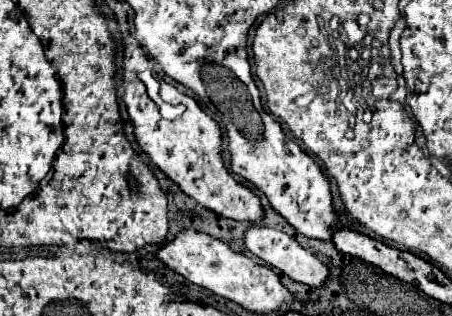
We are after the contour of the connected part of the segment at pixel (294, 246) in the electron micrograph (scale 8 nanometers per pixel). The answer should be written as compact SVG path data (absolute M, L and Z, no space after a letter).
M250 226L244 232L244 244L246 244L246 248L254 256L258 256L260 260L264 260L272 268L278 268L282 274L290 276L296 282L302 282L302 284L308 284L308 286L316 286L318 288L318 286L324 284L324 280L328 276L328 268L314 254L310 254L308 250L304 250L292 236L284 234L282 230L266 228L266 226Z

